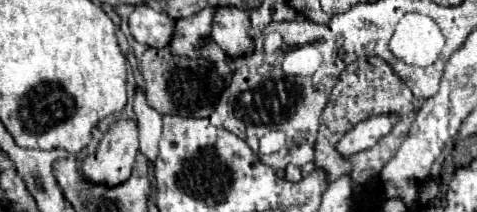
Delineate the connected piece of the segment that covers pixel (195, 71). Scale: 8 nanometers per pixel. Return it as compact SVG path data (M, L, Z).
M169 46L165 48L147 48L147 52L141 58L141 74L145 78L145 94L147 104L155 104L155 110L159 114L179 114L179 116L191 116L191 118L207 118L211 116L215 104L219 102L225 84L221 78L217 78L217 72L213 70L213 64L209 60L189 60L179 58L169 52Z

